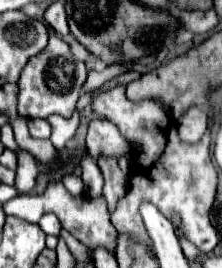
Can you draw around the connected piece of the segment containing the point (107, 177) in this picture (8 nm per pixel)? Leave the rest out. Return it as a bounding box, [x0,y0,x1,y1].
[98,158,128,210]

